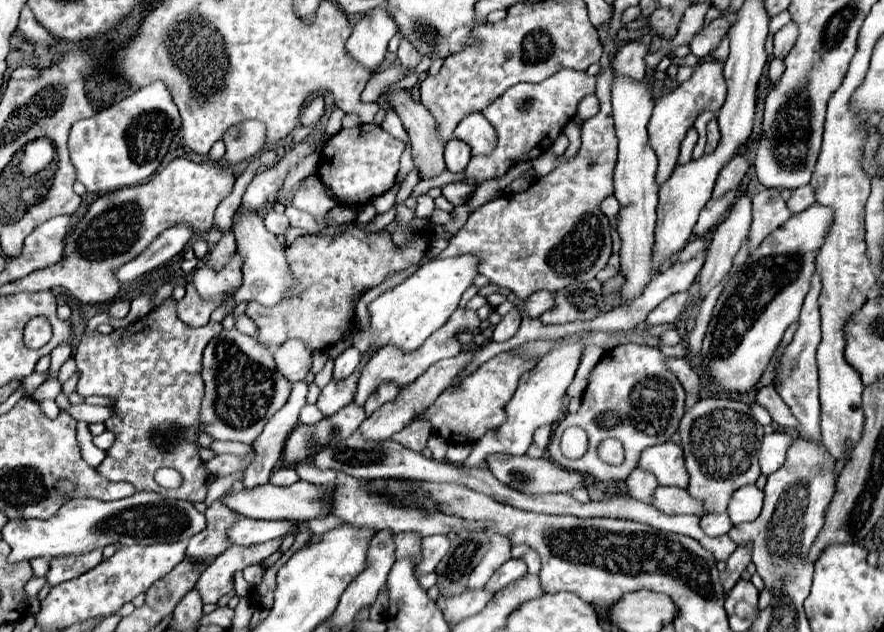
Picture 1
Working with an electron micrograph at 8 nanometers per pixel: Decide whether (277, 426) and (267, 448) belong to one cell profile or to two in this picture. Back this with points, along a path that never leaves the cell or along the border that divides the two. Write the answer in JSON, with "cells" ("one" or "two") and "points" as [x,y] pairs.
{"cells":"one","points":[[276,439]]}

